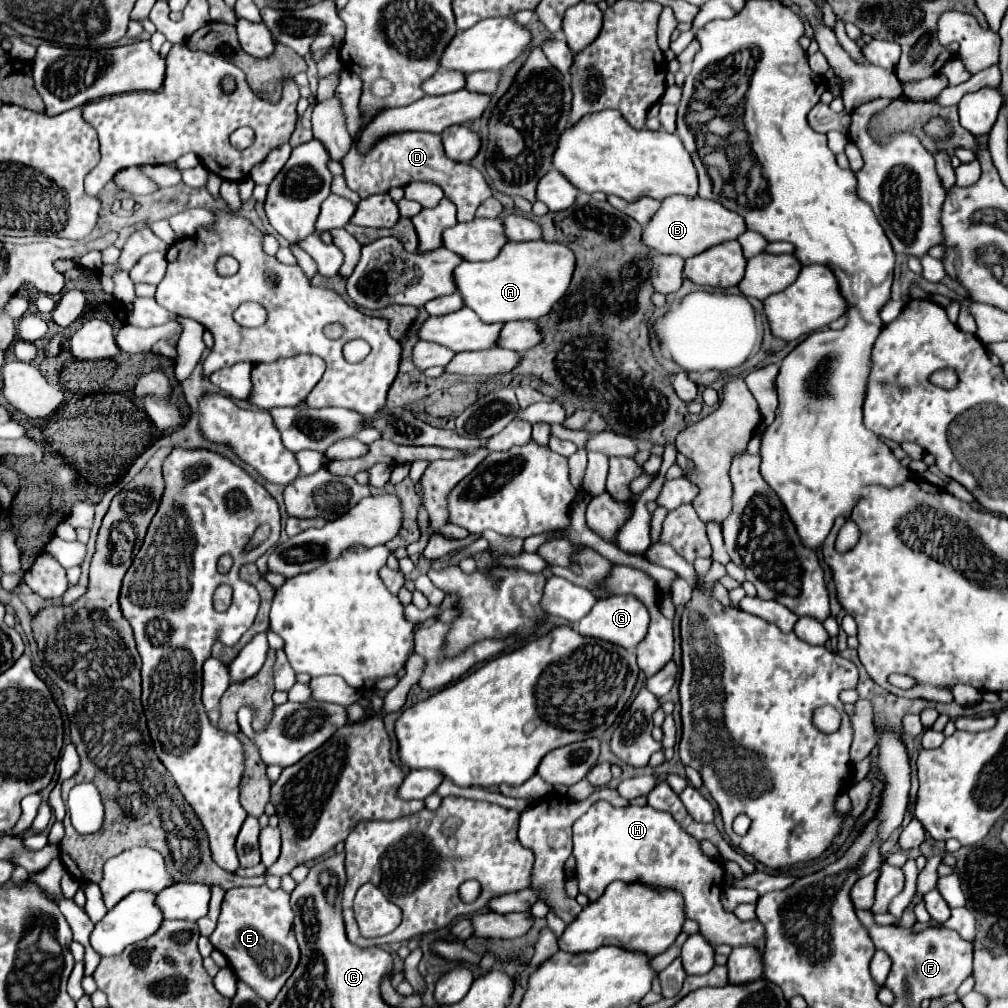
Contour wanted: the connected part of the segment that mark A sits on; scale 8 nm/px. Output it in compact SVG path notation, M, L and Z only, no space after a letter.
M508 242L490 262L462 262L454 270L454 282L464 306L474 310L482 322L538 320L566 294L572 272L574 254L562 244Z

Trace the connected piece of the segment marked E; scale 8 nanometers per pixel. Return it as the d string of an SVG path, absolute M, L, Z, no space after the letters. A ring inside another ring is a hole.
M232 888L224 896L216 930L210 934L212 946L228 958L238 980L248 984L268 1004L276 998L300 962L300 948L292 938L292 920L290 894L282 888Z

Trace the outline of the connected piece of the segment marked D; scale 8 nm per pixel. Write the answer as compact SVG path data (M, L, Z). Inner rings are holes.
M406 132L398 136L390 136L386 140L380 140L374 146L374 152L368 152L366 156L356 154L356 146L348 152L346 160L342 160L346 184L350 190L358 192L360 198L368 198L372 194L388 194L392 188L408 186L414 180L428 180L438 184L446 198L450 198L458 208L458 222L470 222L474 220L474 214L478 206L492 196L490 186L486 184L484 176L472 168L466 162L450 160L444 154L442 142L438 134L426 134L426 132Z

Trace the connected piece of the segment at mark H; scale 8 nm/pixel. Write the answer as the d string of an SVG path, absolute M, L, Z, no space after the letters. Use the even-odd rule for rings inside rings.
M596 802L590 810L574 822L574 858L579 892L590 900L602 896L606 886L614 880L640 882L654 888L668 888L682 896L684 916L700 924L700 934L712 944L752 946L764 952L766 932L758 920L738 920L726 912L720 896L724 890L726 872L714 858L702 854L694 836L680 828L668 814L652 806L626 806L614 808L608 802ZM722 882L722 884L720 884Z

